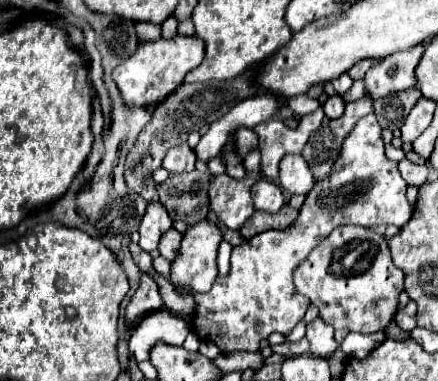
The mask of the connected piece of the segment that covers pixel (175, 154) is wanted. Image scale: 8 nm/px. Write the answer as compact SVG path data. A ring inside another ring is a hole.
M183 143L173 147L171 151L167 151L165 159L163 159L163 167L169 173L185 173L185 171L193 171L195 169L195 151Z

